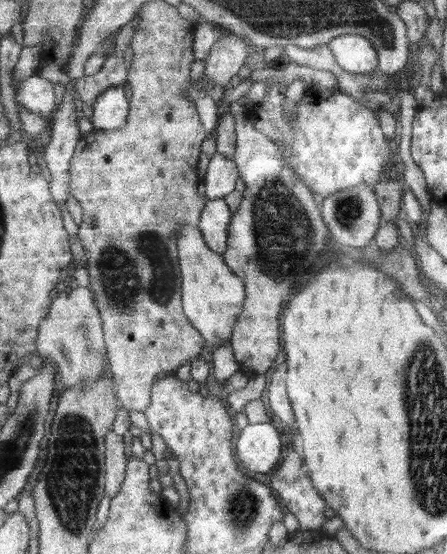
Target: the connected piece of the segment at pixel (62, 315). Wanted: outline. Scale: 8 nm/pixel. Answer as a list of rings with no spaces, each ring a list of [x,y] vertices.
[[[77,287],[75,290],[67,289],[54,299],[48,322],[40,326],[39,340],[40,356],[42,358],[51,358],[57,362],[61,380],[64,389],[70,390],[74,386],[92,386],[106,371],[110,371],[109,356],[107,353],[107,343],[105,342],[105,330],[103,329],[103,320],[99,308],[95,301],[95,295],[92,290],[85,287]]]

